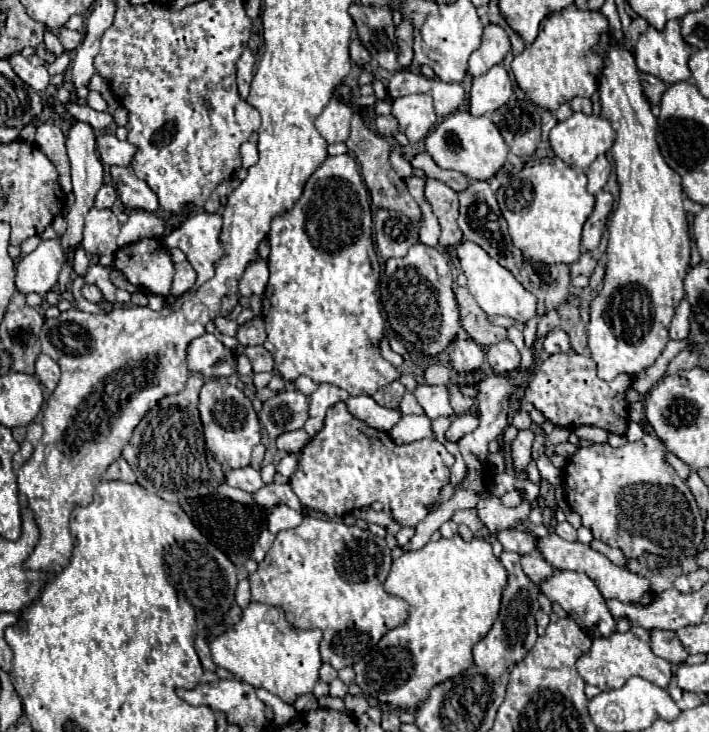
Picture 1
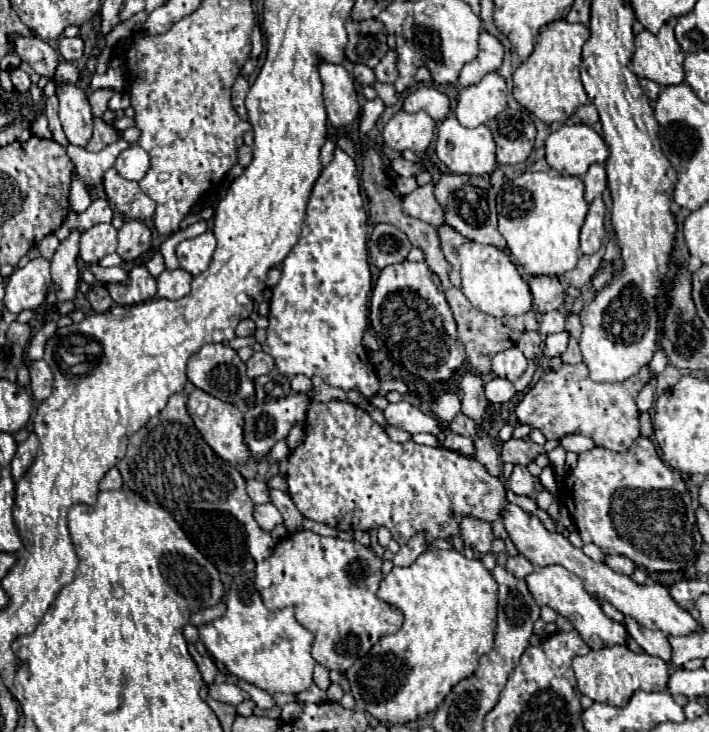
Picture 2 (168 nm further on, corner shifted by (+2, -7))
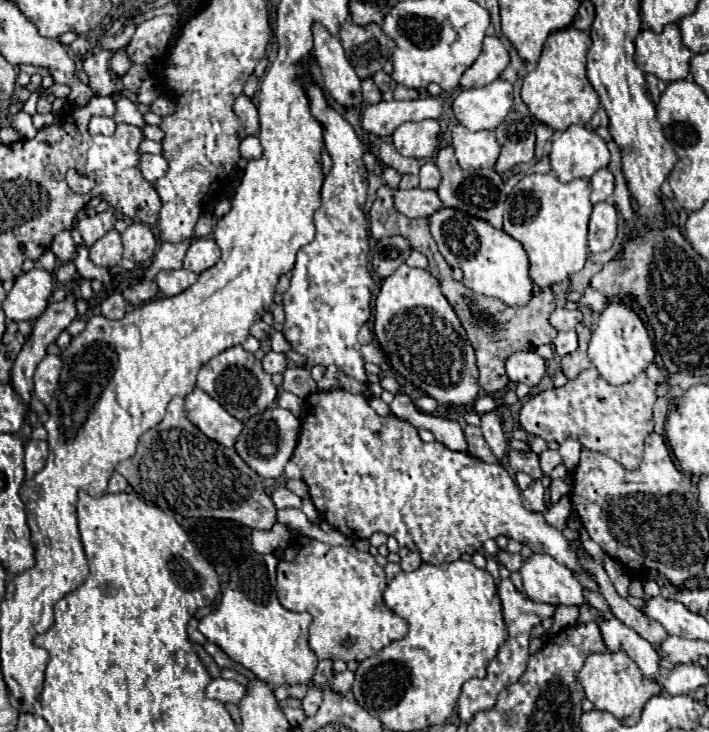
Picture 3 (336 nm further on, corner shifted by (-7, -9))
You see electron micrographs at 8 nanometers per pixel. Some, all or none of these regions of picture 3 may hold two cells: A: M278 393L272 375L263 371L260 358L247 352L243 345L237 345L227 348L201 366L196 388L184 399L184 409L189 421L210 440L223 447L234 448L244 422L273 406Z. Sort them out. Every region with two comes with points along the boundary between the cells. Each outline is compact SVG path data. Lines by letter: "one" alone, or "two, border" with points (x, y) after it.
A: two, border (196, 387), (198, 386), (206, 391), (232, 415), (243, 422)

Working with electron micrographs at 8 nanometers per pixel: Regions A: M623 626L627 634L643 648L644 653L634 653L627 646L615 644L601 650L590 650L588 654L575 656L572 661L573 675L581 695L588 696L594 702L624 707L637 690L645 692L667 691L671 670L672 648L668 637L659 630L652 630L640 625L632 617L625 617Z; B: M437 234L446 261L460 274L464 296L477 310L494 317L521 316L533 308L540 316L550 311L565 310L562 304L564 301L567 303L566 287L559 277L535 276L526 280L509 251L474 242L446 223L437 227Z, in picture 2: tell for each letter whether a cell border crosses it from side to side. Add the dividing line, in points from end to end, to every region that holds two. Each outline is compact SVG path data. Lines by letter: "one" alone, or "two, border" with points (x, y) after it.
A: two, border (644, 652), (652, 656), (661, 657), (669, 664)
B: two, border (527, 279), (530, 293), (534, 307)

